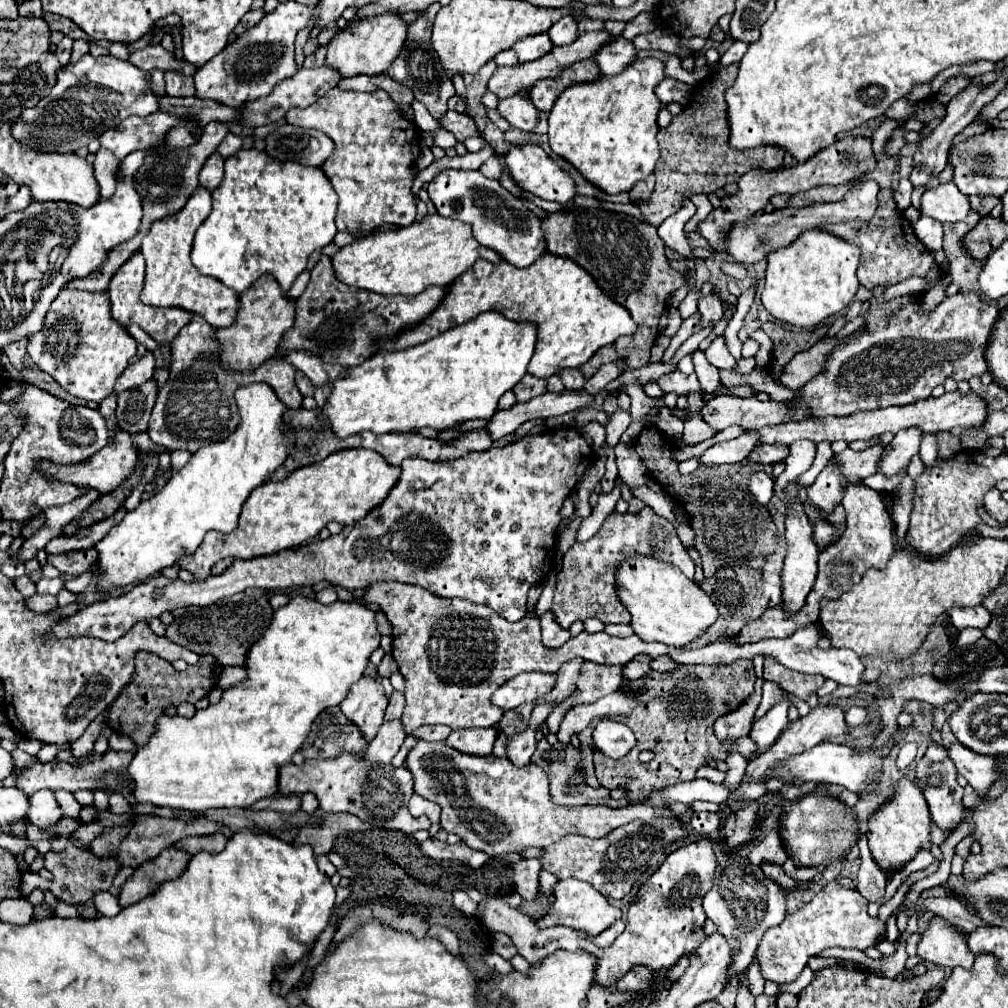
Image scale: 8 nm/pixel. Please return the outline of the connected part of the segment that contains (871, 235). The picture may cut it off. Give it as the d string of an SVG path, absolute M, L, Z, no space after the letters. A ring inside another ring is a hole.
M886 118L880 124L880 128L874 132L874 154L878 158L878 164L866 176L866 178L876 178L876 182L880 182L880 206L878 206L874 218L868 224L864 224L864 222L842 222L836 226L822 226L820 228L820 230L828 230L828 232L856 244L862 250L858 280L868 290L874 290L878 284L898 284L910 276L926 276L932 268L932 262L934 262L930 250L916 238L910 222L902 216L902 212L896 210L896 202L894 202L892 190L890 190L890 180L892 180L892 174L896 168L896 158L886 158L884 144L886 144L890 132L906 121L906 119Z

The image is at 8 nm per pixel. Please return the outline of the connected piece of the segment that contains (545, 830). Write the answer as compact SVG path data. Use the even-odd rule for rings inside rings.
M418 740L410 750L406 764L414 776L414 792L440 804L440 826L446 832L458 834L472 850L482 850L488 856L520 852L526 846L544 848L568 834L604 838L610 830L632 820L648 822L652 818L674 818L668 808L640 804L624 808L562 808L550 800L548 778L540 766L528 764L524 770L516 770L506 758L496 758L492 754L460 754L458 750L448 750L444 742Z

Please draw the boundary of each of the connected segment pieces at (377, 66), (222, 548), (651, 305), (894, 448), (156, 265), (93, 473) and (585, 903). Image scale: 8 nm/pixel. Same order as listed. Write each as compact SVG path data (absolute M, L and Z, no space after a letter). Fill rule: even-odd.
M380 14L376 18L366 18L364 22L356 22L352 30L340 30L328 48L326 54L326 66L336 70L340 78L352 78L358 74L364 76L380 76L386 74L388 66L400 54L400 46L404 46L406 38L406 22L402 22L396 14Z
M364 448L340 450L322 462L294 470L280 482L270 480L252 490L242 506L238 528L232 534L208 532L200 544L200 550L180 558L178 564L180 568L192 572L196 580L206 580L212 566L226 556L236 560L250 560L298 548L318 536L318 532L330 520L342 524L354 524L362 520L370 510L384 502L392 486L398 482L398 476L400 468L390 466L378 452Z
M574 208L570 214L550 214L550 218L542 220L542 230L548 252L570 258L582 266L614 302L630 312L638 326L634 334L620 336L614 344L604 346L580 366L586 380L608 362L624 360L624 370L646 366L650 362L650 348L658 338L658 320L666 310L666 298L686 284L686 278L668 264L664 242L656 234L656 226L602 208Z
M912 428L912 430L902 430L892 438L892 442L884 448L884 454L878 464L878 472L888 476L896 476L902 470L906 470L910 458L918 452L920 446L920 436L922 432Z
M202 186L192 194L192 198L186 202L186 206L176 212L170 218L156 220L148 232L148 236L142 240L142 256L146 260L146 280L142 290L142 302L148 306L176 306L192 314L200 314L210 326L230 326L232 318L236 316L236 292L216 278L202 276L192 260L190 260L190 246L194 240L194 234L198 226L208 218L212 206L210 192Z
M118 432L108 442L108 446L104 446L100 452L96 452L88 462L82 462L80 466L56 466L56 464L42 462L42 470L48 472L48 474L58 476L60 482L68 482L68 484L76 484L76 486L92 486L100 494L108 494L112 490L116 490L138 466L140 466L138 448L134 446L134 442L132 442L128 432Z
M574 878L560 880L554 886L554 896L556 896L554 910L542 918L548 924L546 928L550 928L550 926L568 926L572 930L586 932L588 936L596 936L602 930L606 930L608 926L612 926L612 922L616 922L622 916L622 912L616 906L612 906L600 892L592 890L592 886L588 886L580 880L574 880Z

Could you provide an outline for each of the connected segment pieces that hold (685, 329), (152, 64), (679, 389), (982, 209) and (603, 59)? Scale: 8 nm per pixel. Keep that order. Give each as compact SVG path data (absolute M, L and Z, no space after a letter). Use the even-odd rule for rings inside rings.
M696 312L694 316L690 316L690 318L686 318L686 320L682 322L680 330L678 330L678 332L676 332L676 336L672 338L672 342L670 342L668 350L664 352L662 362L668 362L668 360L674 356L674 352L678 350L678 346L680 346L680 344L690 336L690 334L694 334L696 330L700 330L700 316L698 316L698 312Z
M160 44L146 46L146 48L130 54L130 64L134 64L136 68L140 68L144 72L172 70L172 72L180 72L180 74L186 74L186 76L192 76L198 70L198 66L194 66L186 60L178 60L172 52L164 50Z
M674 370L670 374L660 376L656 382L662 388L662 392L676 392L678 396L684 396L690 390L694 390L694 392L698 392L698 394L704 396L704 392L700 390L700 382L698 382L698 378L696 378L694 372L692 374L682 374L680 370Z
M970 198L972 210L974 210L974 212L978 212L980 216L990 214L990 210L992 210L998 202L1000 202L998 198Z
M624 36L616 38L616 42L602 46L600 54L596 54L594 58L602 70L602 74L606 76L616 76L620 74L626 66L634 64L636 60L636 48L630 40L626 40Z

